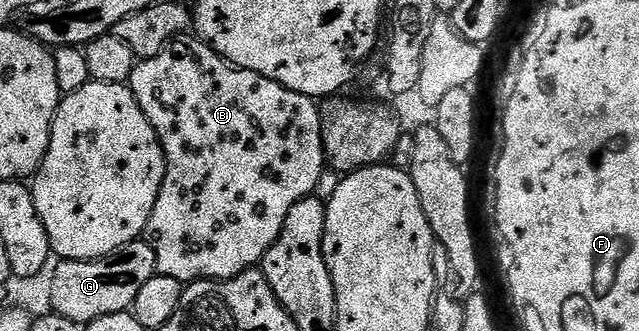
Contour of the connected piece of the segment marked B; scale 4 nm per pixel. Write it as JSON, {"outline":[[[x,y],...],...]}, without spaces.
{"outline":[[[180,34],[174,40],[168,40],[167,45],[156,56],[150,56],[148,60],[139,60],[131,75],[129,87],[137,98],[145,118],[149,118],[167,159],[167,173],[157,194],[157,202],[153,206],[153,214],[149,218],[145,233],[147,244],[153,246],[153,254],[157,258],[156,273],[177,278],[186,286],[196,280],[228,280],[256,267],[262,261],[263,255],[277,242],[285,226],[285,218],[289,218],[289,210],[293,210],[297,202],[312,195],[323,176],[325,157],[320,105],[312,97],[297,94],[261,74],[236,68],[223,56],[218,56],[209,45],[191,34]]]}

